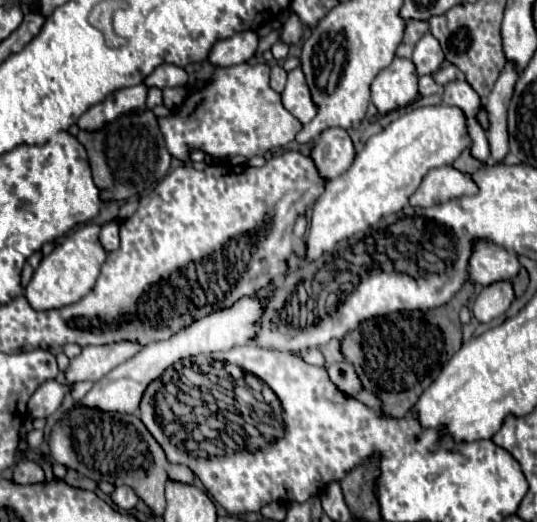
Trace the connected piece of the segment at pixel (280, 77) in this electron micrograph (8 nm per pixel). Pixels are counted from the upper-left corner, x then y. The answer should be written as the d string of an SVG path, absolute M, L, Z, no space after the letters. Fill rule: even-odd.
M279 65L271 67L271 87L273 87L273 91L281 93L283 87L285 87L285 81L287 81L287 73L283 71L283 67L279 67Z

